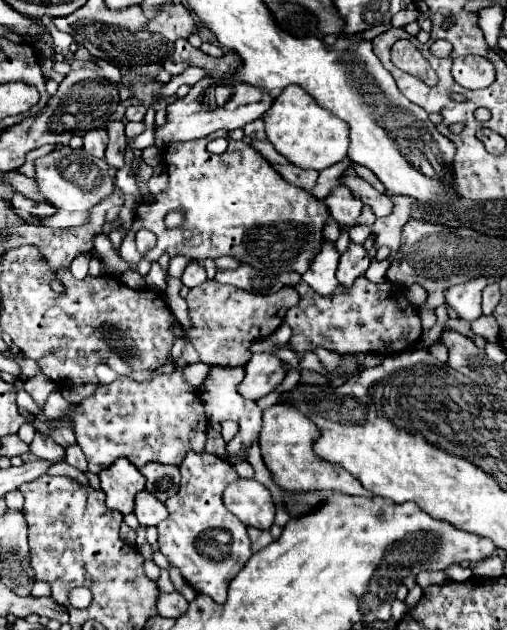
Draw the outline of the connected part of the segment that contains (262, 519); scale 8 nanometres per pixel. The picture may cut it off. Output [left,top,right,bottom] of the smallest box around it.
[223,479,275,529]

